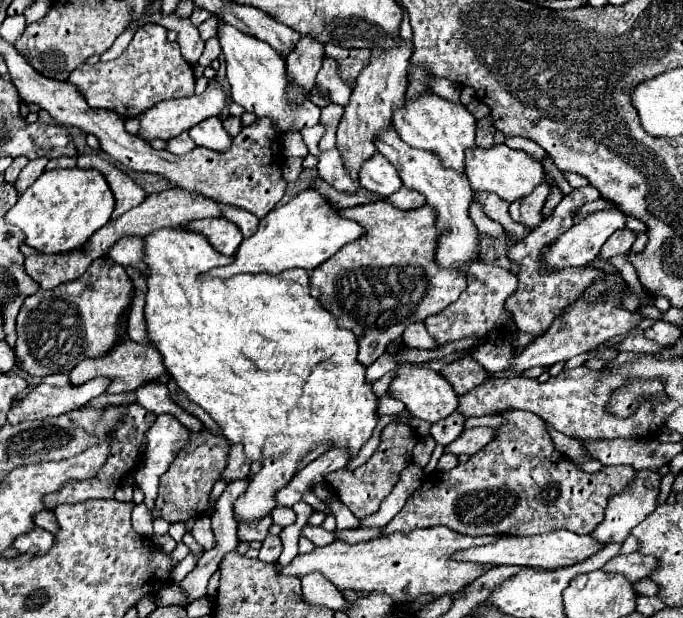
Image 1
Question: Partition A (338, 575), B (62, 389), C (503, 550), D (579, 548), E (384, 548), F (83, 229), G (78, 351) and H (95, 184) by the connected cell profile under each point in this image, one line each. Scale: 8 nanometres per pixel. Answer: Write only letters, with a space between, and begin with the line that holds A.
A E
B
C D
F H
G

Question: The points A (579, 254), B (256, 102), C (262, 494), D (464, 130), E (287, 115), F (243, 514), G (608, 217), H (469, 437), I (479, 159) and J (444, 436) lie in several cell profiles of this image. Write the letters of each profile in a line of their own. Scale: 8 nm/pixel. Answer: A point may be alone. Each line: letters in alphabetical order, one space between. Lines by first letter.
A G
B E
C F
D
H
I
J

